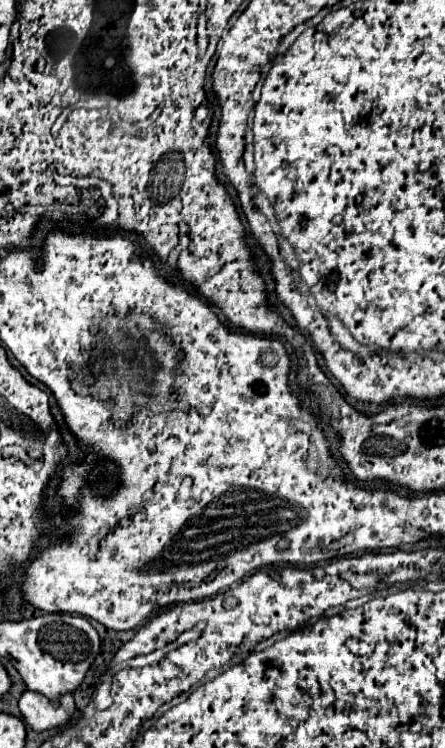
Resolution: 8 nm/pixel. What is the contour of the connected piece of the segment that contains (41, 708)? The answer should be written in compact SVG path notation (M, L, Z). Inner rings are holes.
M26 690L18 700L18 708L20 708L24 720L32 726L32 730L44 732L50 728L64 726L72 720L74 698L72 698L72 694L64 694L60 698L60 704L54 706L44 694Z

